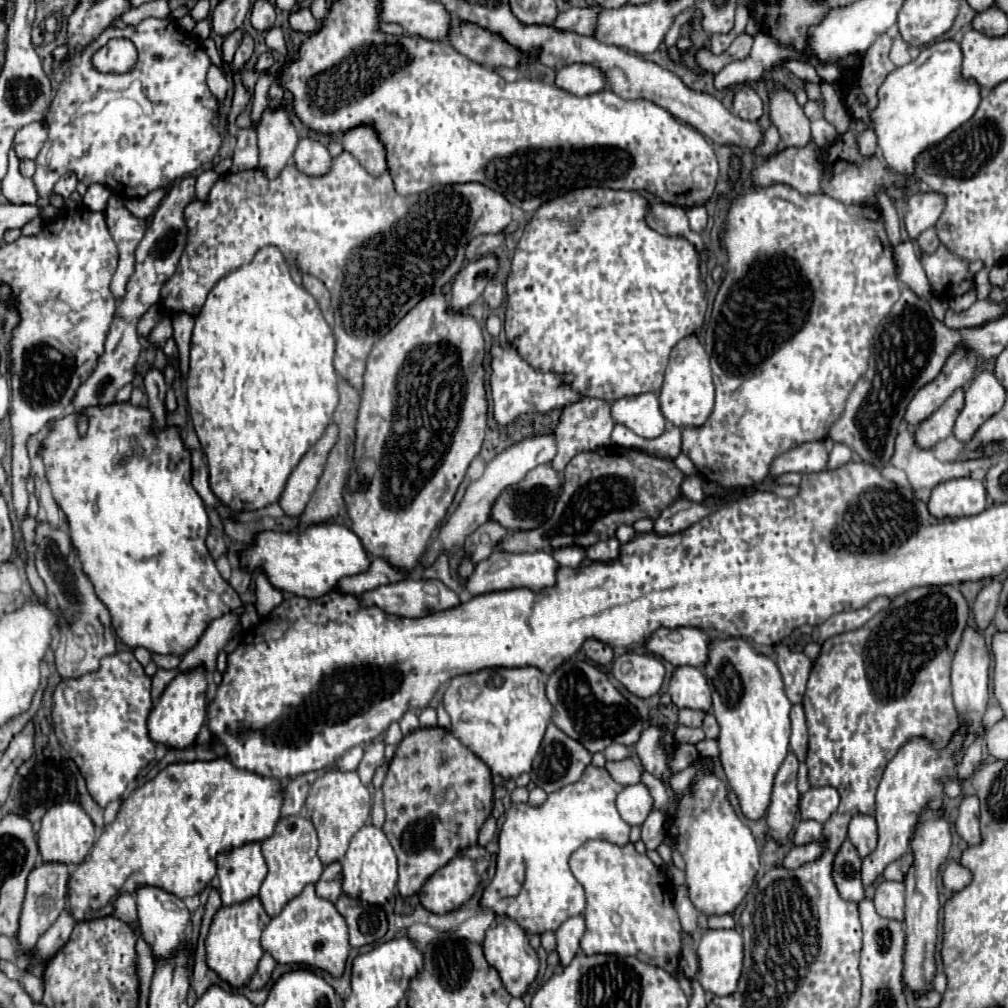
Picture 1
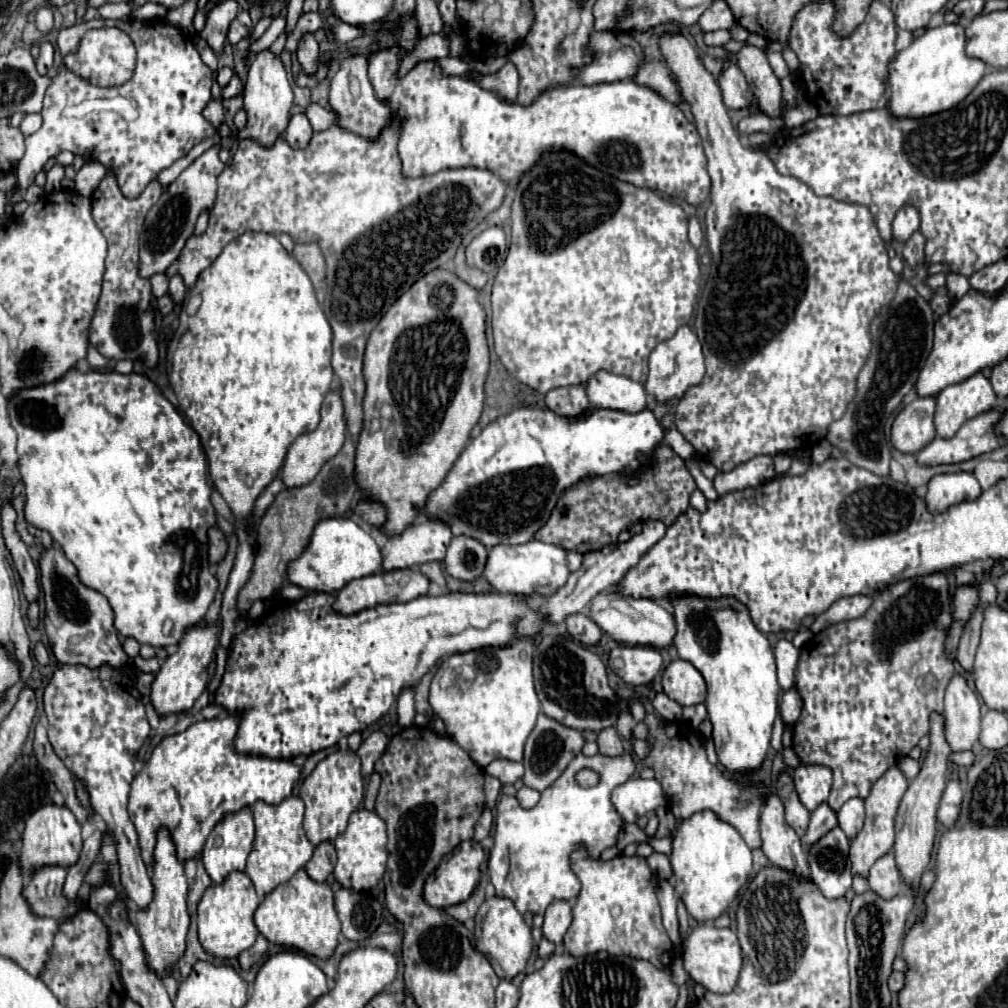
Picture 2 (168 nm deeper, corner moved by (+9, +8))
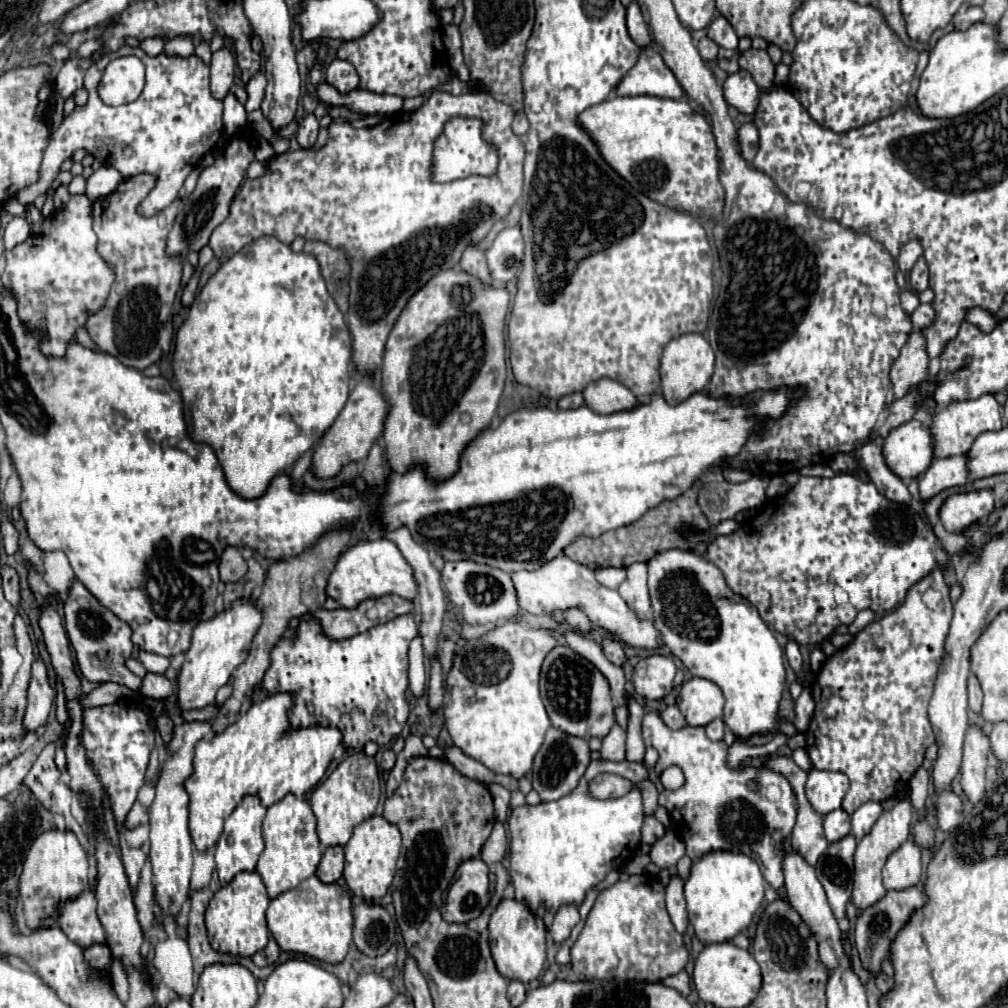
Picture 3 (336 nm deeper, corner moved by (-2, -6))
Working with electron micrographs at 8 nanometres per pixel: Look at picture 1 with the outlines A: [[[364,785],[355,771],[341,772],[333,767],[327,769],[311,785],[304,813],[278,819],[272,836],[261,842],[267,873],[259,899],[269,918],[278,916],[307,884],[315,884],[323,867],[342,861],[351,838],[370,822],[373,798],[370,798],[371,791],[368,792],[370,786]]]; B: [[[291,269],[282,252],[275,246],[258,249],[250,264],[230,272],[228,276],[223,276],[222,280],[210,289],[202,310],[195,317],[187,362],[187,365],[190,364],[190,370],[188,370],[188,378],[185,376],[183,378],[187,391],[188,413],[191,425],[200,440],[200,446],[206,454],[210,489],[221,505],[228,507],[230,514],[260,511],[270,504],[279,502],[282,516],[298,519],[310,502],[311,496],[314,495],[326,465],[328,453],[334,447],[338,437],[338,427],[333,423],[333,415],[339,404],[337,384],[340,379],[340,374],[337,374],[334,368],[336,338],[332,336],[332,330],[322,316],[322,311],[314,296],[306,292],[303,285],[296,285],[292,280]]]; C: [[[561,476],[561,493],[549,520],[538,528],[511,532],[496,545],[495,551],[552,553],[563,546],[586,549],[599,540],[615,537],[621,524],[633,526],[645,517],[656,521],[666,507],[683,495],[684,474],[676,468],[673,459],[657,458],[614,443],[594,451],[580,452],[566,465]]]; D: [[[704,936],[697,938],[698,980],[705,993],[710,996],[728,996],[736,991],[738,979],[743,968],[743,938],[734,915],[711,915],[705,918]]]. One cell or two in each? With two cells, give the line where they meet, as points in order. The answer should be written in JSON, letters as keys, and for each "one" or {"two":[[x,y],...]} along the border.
{"A":{"two":[[304,813],[316,832],[318,841],[316,853],[323,866]]},"B":{"two":[[332,423],[291,470],[278,498],[279,501]]},"C":"one","D":{"two":[[736,926],[731,928],[706,928]]}}

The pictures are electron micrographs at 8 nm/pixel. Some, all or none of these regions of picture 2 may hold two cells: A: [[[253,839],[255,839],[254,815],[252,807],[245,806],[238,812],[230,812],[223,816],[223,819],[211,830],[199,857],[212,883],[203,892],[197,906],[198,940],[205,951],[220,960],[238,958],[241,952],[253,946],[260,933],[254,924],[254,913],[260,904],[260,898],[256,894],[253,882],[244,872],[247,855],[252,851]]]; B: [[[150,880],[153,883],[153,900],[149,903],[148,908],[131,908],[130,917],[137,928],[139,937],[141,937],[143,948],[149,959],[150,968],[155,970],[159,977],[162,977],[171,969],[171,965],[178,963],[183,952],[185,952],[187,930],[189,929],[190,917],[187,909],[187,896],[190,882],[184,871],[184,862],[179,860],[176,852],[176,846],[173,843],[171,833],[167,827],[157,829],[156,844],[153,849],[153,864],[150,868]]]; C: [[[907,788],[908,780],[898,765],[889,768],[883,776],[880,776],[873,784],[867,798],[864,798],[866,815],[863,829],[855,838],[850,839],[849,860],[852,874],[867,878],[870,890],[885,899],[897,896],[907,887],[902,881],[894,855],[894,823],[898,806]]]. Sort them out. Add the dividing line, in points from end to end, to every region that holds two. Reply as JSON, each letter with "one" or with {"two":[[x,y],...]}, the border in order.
{"A":{"two":[[243,871],[231,871],[218,883],[212,883]]},"B":"one","C":{"two":[[893,851],[884,853],[870,867],[868,878]]}}

